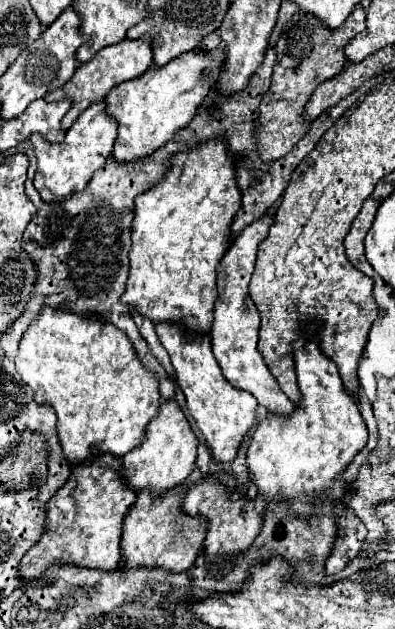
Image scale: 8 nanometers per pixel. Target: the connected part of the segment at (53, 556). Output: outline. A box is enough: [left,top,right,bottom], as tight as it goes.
[19,453,135,581]

